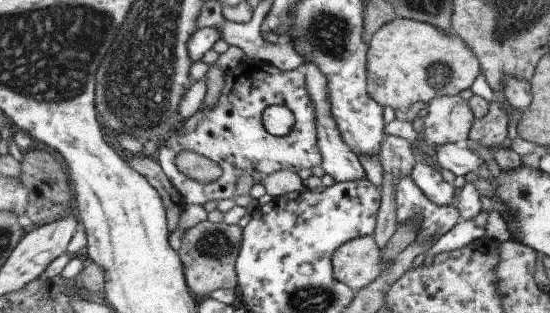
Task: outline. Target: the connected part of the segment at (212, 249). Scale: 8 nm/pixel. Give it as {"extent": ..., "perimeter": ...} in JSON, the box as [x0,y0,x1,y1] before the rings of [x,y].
{"extent":[178,221,244,296],"perimeter":[[[203,221],[182,234],[181,249],[178,253],[184,263],[186,281],[194,295],[209,296],[219,288],[234,289],[238,286],[236,262],[240,256],[243,241],[244,228],[224,222]]]}

